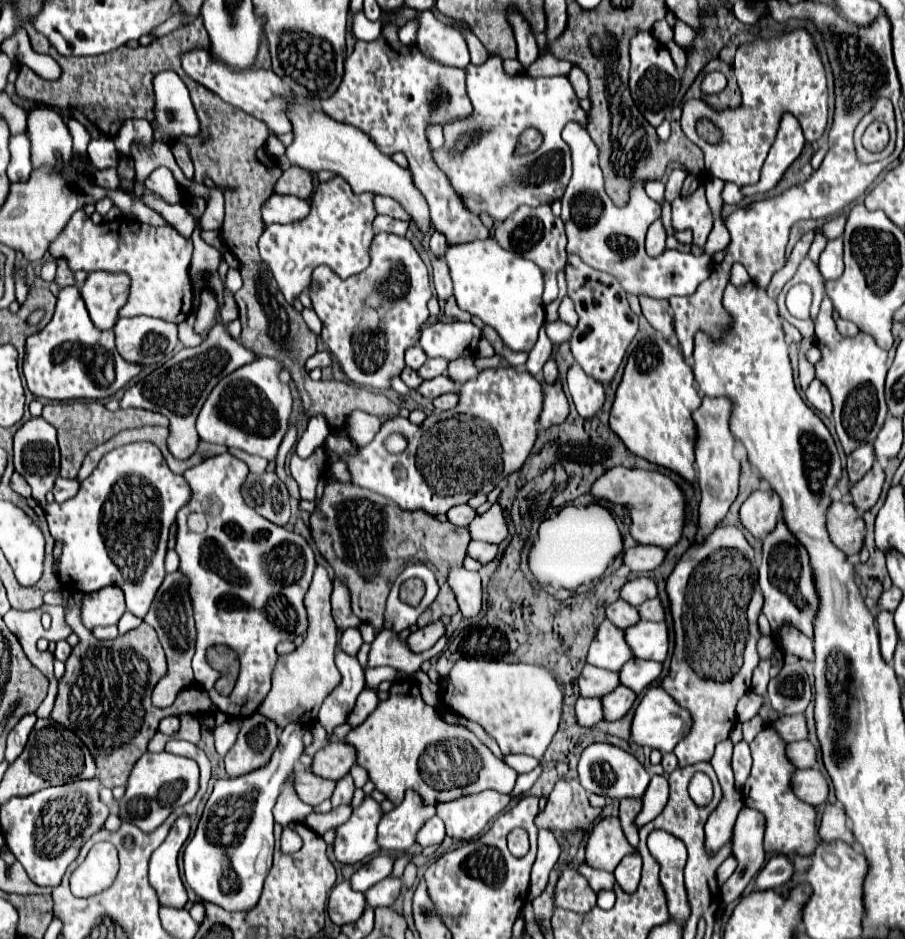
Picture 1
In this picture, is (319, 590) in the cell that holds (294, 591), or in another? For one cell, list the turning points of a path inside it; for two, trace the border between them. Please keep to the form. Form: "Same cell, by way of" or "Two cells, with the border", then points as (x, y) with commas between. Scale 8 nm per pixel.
Two cells, with the border (304, 635), (308, 629), (308, 615), (303, 601), (306, 592), (308, 592), (308, 588), (310, 587), (317, 566)

